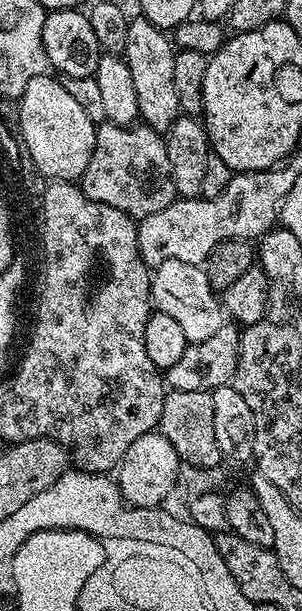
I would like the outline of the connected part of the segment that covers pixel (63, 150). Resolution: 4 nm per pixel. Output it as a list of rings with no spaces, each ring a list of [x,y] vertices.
[[[50,73],[37,76],[29,80],[29,88],[25,88],[23,97],[18,99],[17,117],[23,121],[23,134],[25,135],[26,146],[31,146],[31,155],[35,168],[43,173],[44,179],[57,182],[75,182],[82,179],[85,168],[89,168],[89,156],[93,156],[95,147],[95,132],[97,124],[85,116],[85,111],[81,109],[81,104],[69,96],[69,92],[63,86],[58,77]]]

